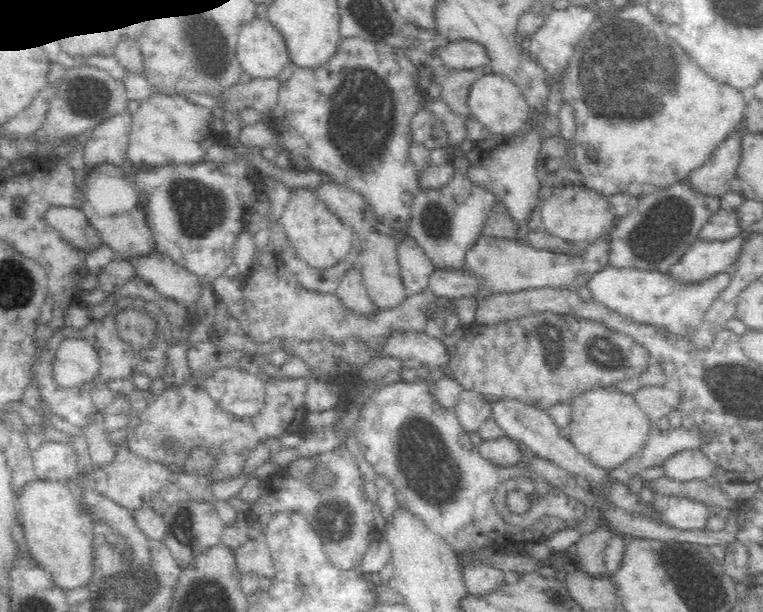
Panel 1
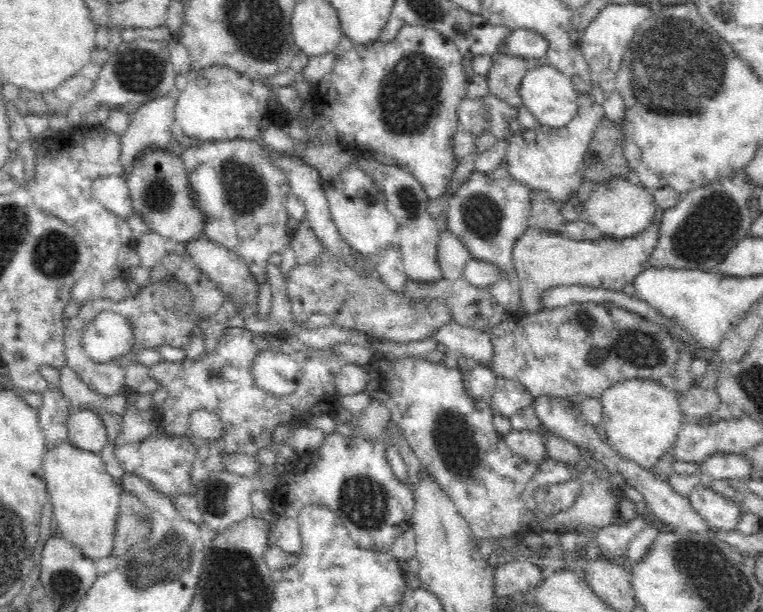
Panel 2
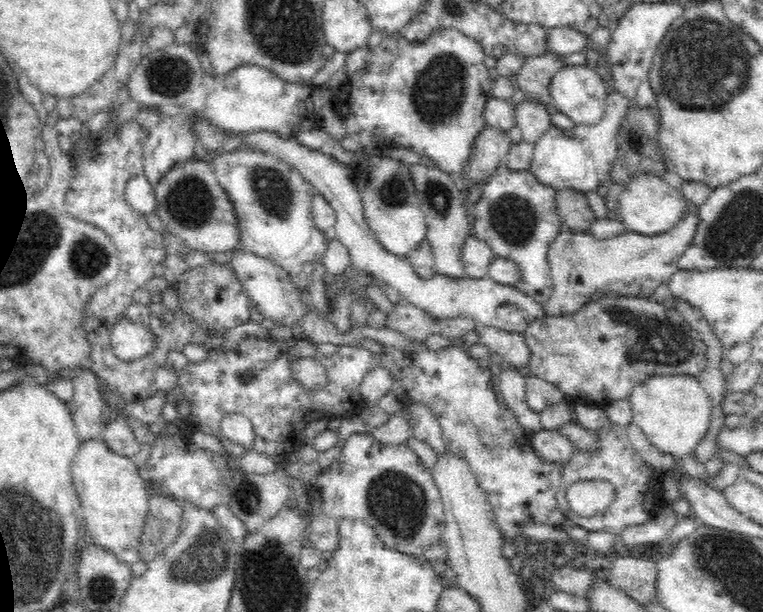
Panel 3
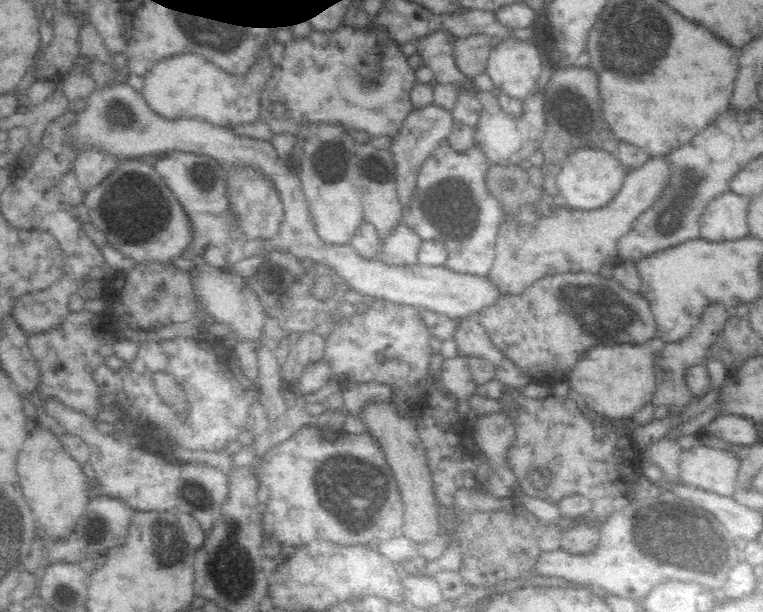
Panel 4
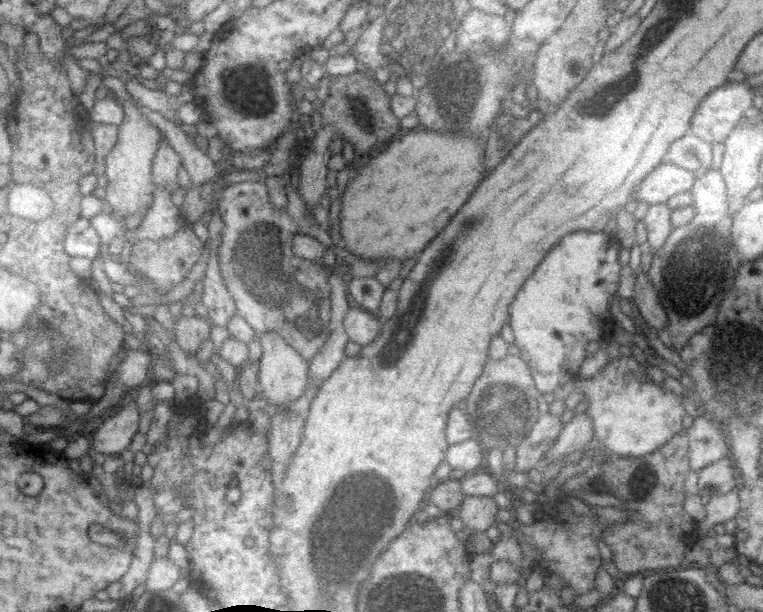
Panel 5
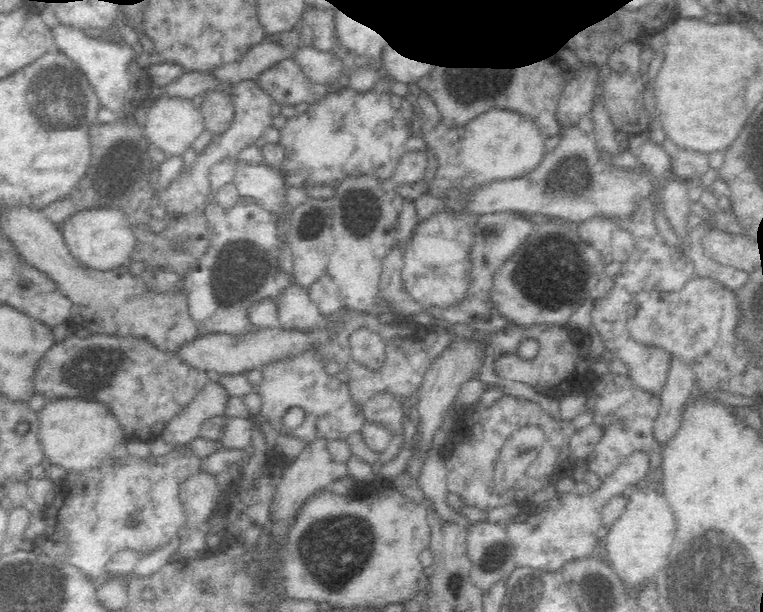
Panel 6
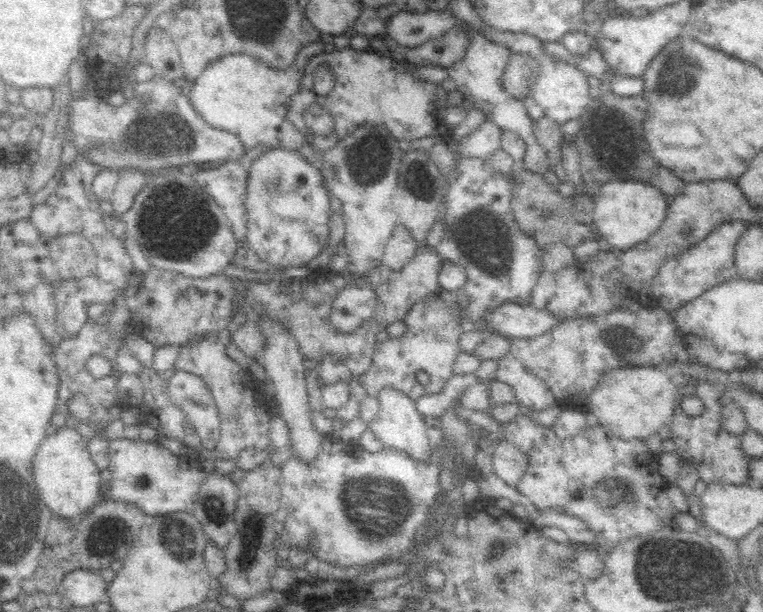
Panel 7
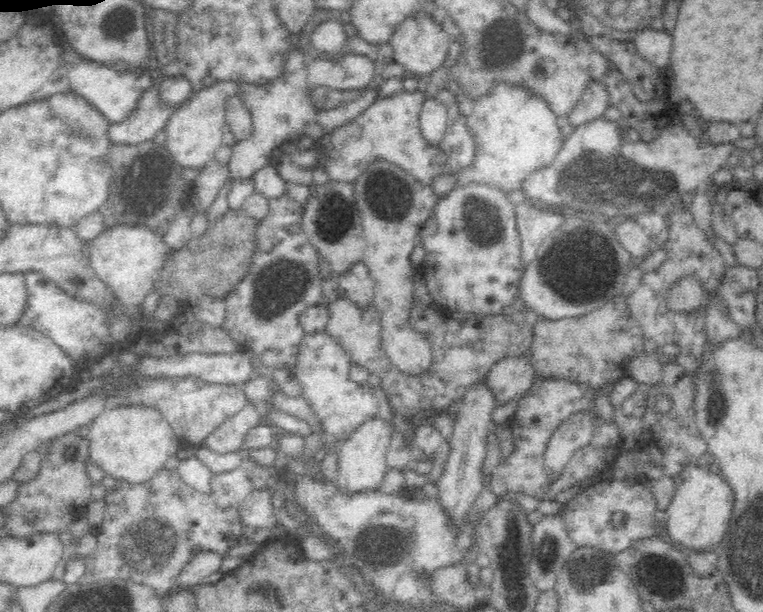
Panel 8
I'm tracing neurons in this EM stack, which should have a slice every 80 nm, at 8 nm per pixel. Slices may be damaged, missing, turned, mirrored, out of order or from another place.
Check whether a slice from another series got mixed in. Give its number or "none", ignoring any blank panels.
5

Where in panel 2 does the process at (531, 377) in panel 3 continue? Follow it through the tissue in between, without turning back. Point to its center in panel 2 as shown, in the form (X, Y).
(509, 397)

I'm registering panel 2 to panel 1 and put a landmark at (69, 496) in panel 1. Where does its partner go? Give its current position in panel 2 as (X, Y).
(99, 466)

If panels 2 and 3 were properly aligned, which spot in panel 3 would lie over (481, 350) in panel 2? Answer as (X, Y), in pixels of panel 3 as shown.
(512, 348)

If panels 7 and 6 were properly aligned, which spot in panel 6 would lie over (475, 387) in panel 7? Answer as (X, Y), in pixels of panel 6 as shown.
(239, 423)

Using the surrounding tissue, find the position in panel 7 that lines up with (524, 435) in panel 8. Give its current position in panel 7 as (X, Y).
(238, 396)

